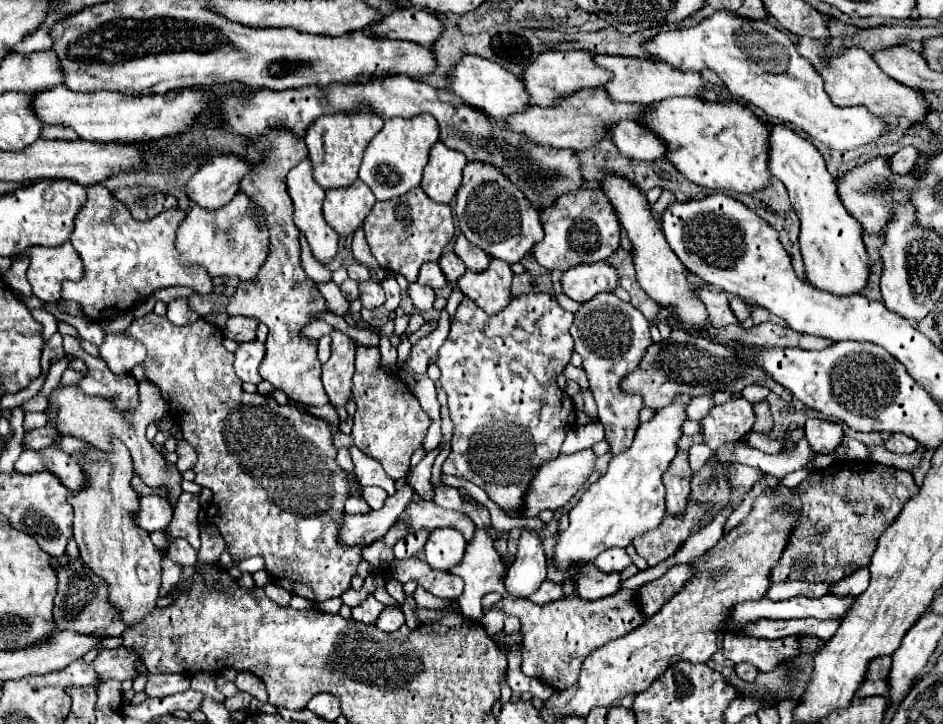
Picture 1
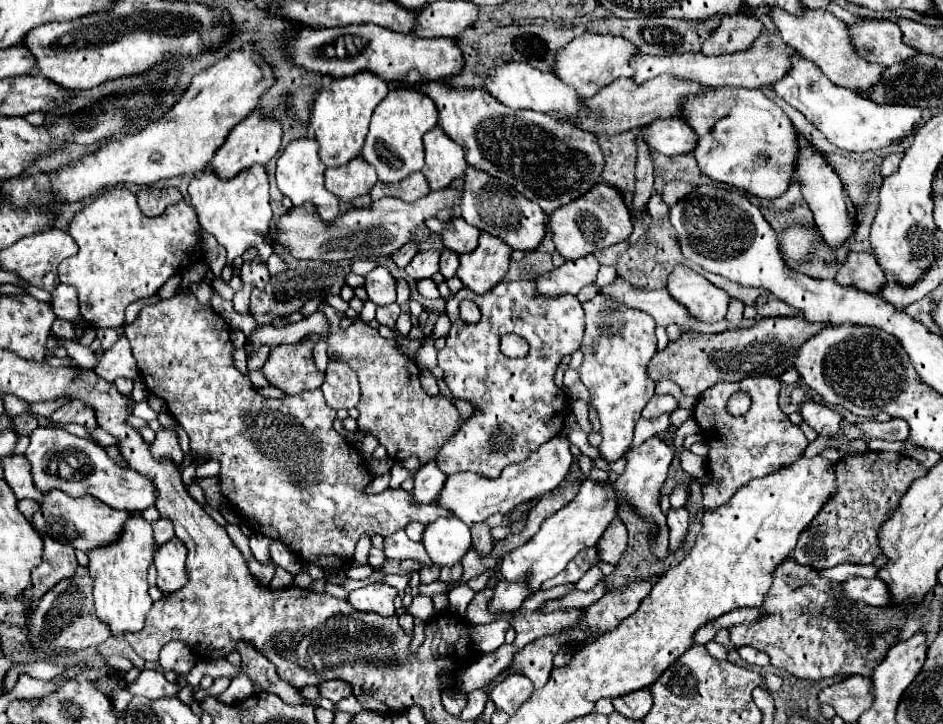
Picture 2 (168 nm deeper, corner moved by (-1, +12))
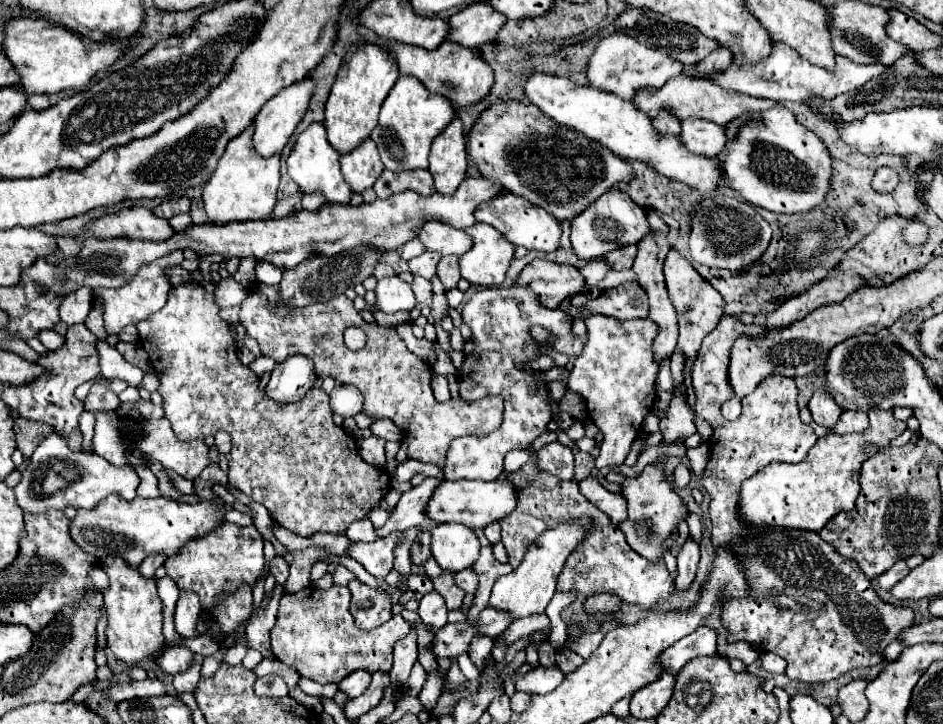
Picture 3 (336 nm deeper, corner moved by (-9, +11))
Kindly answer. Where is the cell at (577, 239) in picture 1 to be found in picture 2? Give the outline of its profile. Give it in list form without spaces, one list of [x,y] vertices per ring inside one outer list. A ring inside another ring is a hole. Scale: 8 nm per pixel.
[[[598,183],[584,197],[570,201],[570,205],[562,205],[550,215],[550,233],[556,251],[566,259],[578,259],[582,255],[594,253],[598,249],[606,249],[630,237],[632,233],[632,217],[624,205],[624,199],[618,189]]]

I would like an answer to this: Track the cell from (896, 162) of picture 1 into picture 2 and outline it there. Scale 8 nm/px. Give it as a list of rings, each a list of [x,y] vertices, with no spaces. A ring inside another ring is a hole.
[[[890,153],[890,155],[884,157],[884,161],[882,161],[882,175],[884,175],[884,177],[892,175],[894,171],[898,171],[900,161],[902,161],[902,155],[904,155],[904,153]]]

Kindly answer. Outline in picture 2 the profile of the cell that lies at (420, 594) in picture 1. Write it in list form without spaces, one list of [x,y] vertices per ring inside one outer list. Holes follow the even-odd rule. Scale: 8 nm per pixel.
[[[422,567],[418,573],[420,573],[420,583],[422,583],[422,585],[428,585],[428,583],[438,581],[440,569],[438,569],[438,567]]]

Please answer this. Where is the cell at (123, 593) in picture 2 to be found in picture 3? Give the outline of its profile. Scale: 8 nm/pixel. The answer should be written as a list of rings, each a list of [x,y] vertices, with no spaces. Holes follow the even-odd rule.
[[[104,558],[100,560],[100,566],[110,578],[110,588],[104,592],[104,606],[108,612],[108,648],[122,662],[142,662],[152,658],[154,652],[160,652],[164,646],[164,606],[156,582],[142,578],[140,572],[130,568],[122,558]]]

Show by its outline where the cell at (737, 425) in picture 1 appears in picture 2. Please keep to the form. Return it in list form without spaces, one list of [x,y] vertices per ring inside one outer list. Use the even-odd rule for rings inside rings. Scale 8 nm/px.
[[[742,391],[734,393],[734,395],[730,397],[726,409],[728,409],[728,413],[730,413],[732,417],[744,415],[744,413],[750,409],[750,395],[748,395],[748,393],[742,393]]]

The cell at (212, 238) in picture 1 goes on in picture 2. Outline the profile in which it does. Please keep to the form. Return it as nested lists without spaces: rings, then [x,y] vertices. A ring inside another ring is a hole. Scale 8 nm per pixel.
[[[252,165],[230,181],[220,181],[210,169],[204,169],[190,181],[188,193],[192,197],[192,207],[198,215],[200,227],[206,233],[214,235],[216,241],[228,251],[228,261],[242,257],[242,253],[250,247],[258,249],[264,263],[268,261],[272,245],[268,245],[266,235],[270,233],[272,209],[268,197],[268,175],[264,171],[264,165]]]

